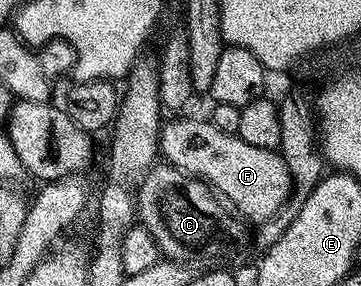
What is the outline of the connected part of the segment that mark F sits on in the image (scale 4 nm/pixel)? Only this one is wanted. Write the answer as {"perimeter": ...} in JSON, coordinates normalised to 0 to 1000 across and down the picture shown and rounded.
{"perimeter":[[[499,413],[490,427],[457,423],[443,462],[443,538],[463,577],[587,654],[679,780],[717,783],[748,769],[812,675],[809,619],[776,535],[704,517],[704,503],[681,503],[681,490],[659,472],[593,448],[584,420]]]}

